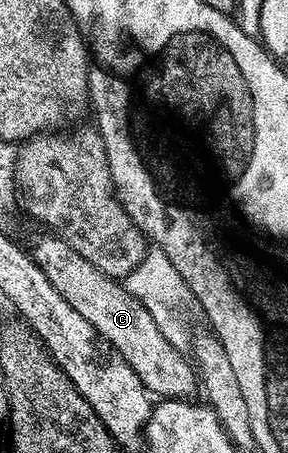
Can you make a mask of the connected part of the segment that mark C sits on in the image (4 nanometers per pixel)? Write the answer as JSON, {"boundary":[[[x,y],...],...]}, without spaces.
{"boundary":[[[55,234],[41,236],[31,248],[36,263],[44,272],[51,286],[64,300],[127,360],[145,389],[163,400],[171,398],[192,399],[197,392],[197,372],[185,360],[185,354],[171,345],[160,332],[159,326],[147,311],[144,302],[138,300],[118,279],[107,277],[86,257],[79,255],[66,241]]]}

